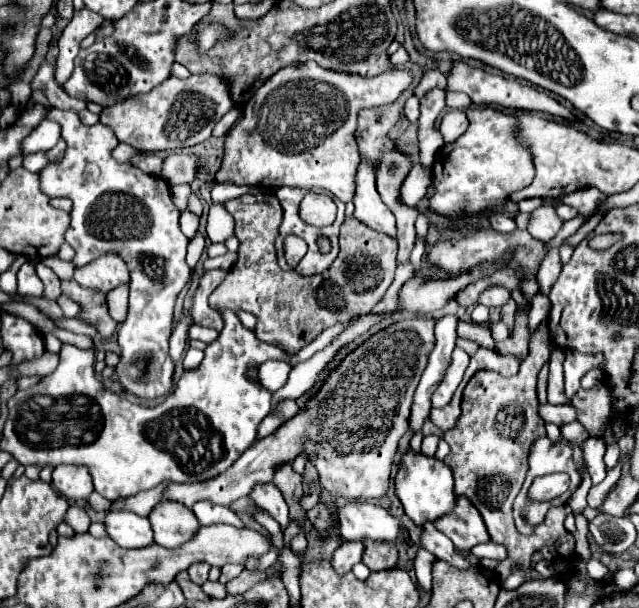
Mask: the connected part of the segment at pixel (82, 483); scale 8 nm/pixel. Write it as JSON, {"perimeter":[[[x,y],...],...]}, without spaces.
{"perimeter":[[[55,466],[53,486],[67,500],[87,500],[93,492],[93,482],[85,466]]]}

